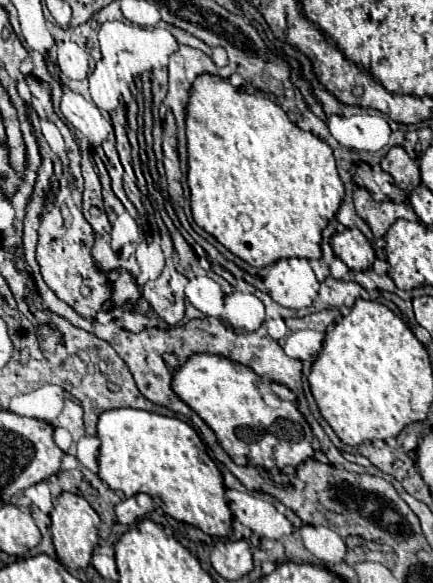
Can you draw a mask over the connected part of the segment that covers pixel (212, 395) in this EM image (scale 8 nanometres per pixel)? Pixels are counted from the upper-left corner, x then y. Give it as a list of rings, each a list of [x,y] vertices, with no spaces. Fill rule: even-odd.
[[[193,354],[175,372],[171,388],[207,422],[215,432],[217,442],[239,466],[251,464],[267,470],[283,469],[285,466],[299,466],[313,456],[313,436],[303,414],[289,400],[283,400],[279,408],[267,406],[263,396],[269,392],[269,384],[249,366],[215,354]]]

